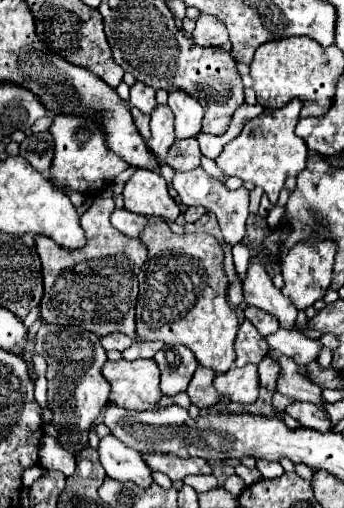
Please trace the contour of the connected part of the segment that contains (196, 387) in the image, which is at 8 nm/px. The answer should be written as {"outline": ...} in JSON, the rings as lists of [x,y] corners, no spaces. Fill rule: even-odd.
{"outline":[[[198,366],[192,380],[190,380],[190,386],[188,386],[188,396],[192,400],[192,404],[200,406],[200,408],[208,408],[208,406],[214,406],[218,400],[220,400],[220,394],[216,392],[212,380],[214,380],[216,372],[210,370],[210,368],[202,368]]]}

